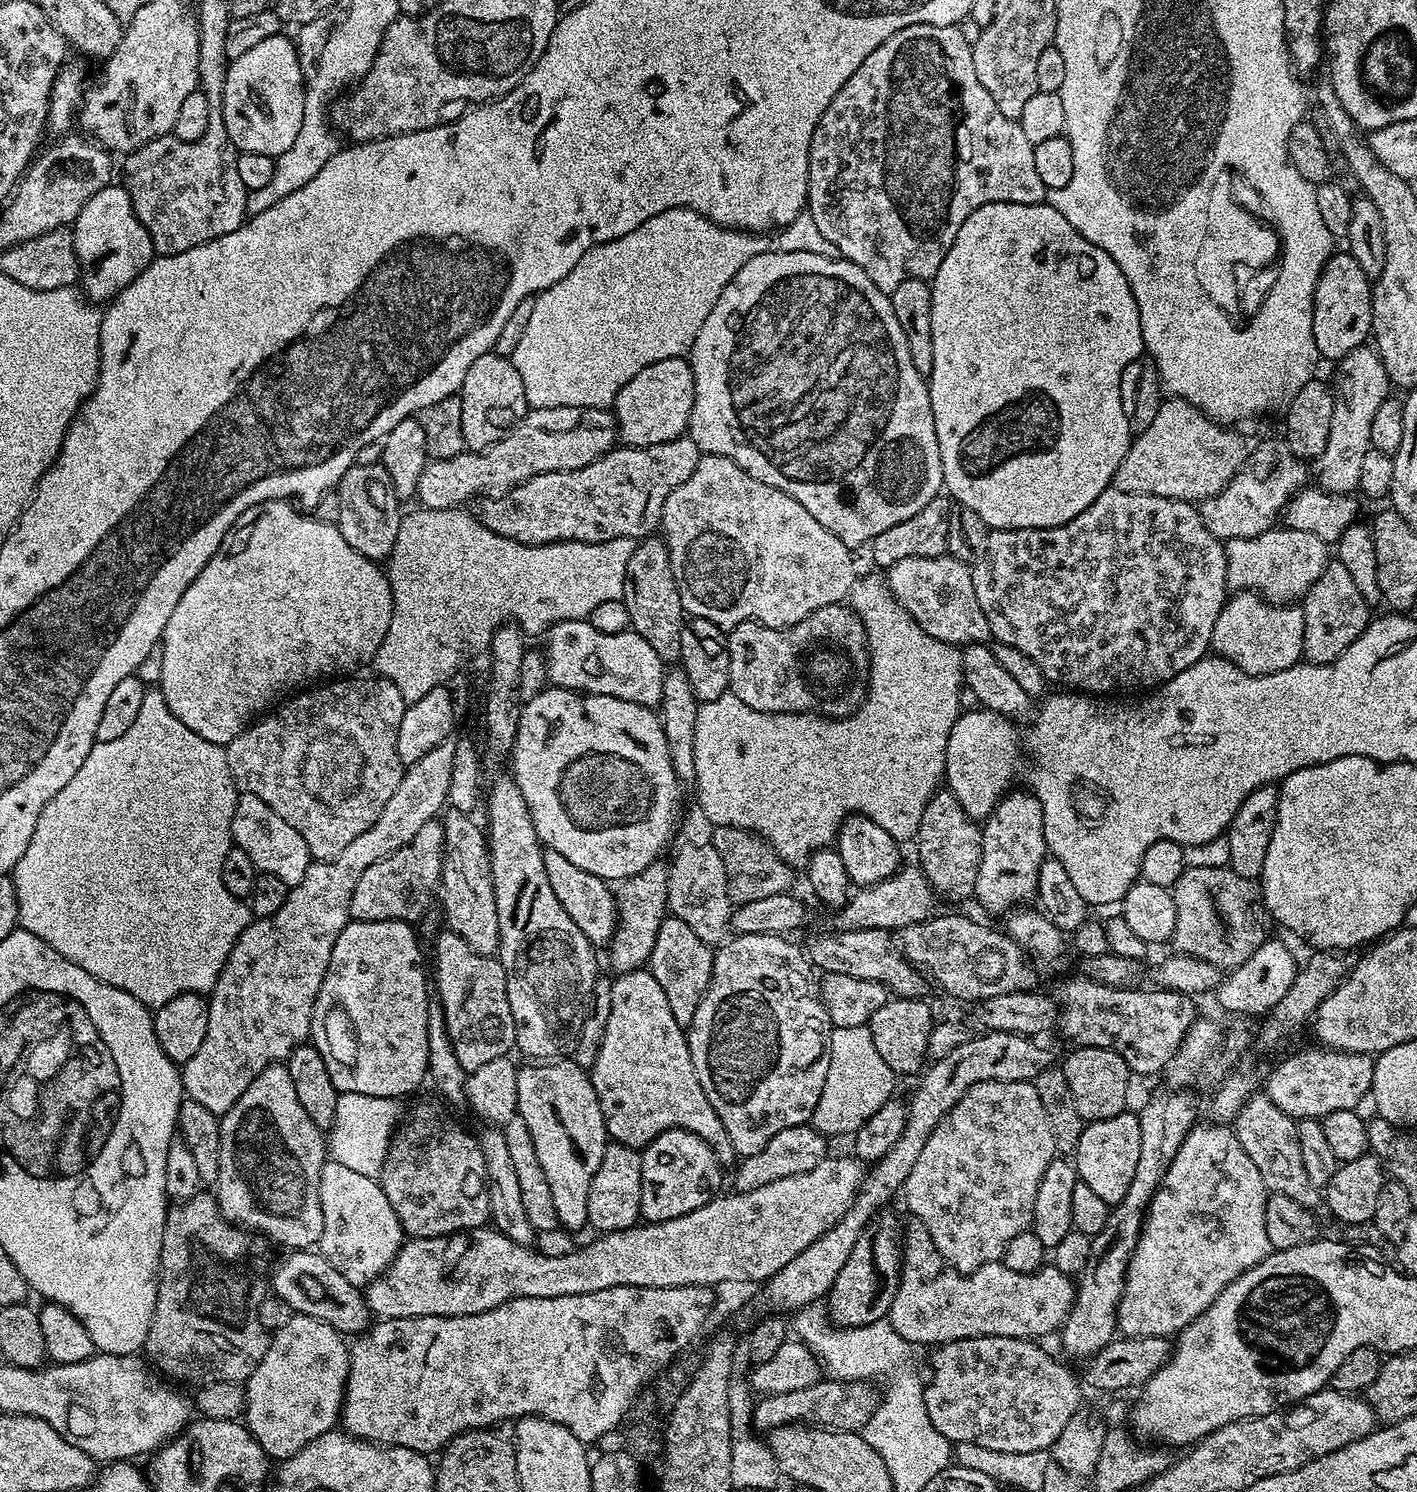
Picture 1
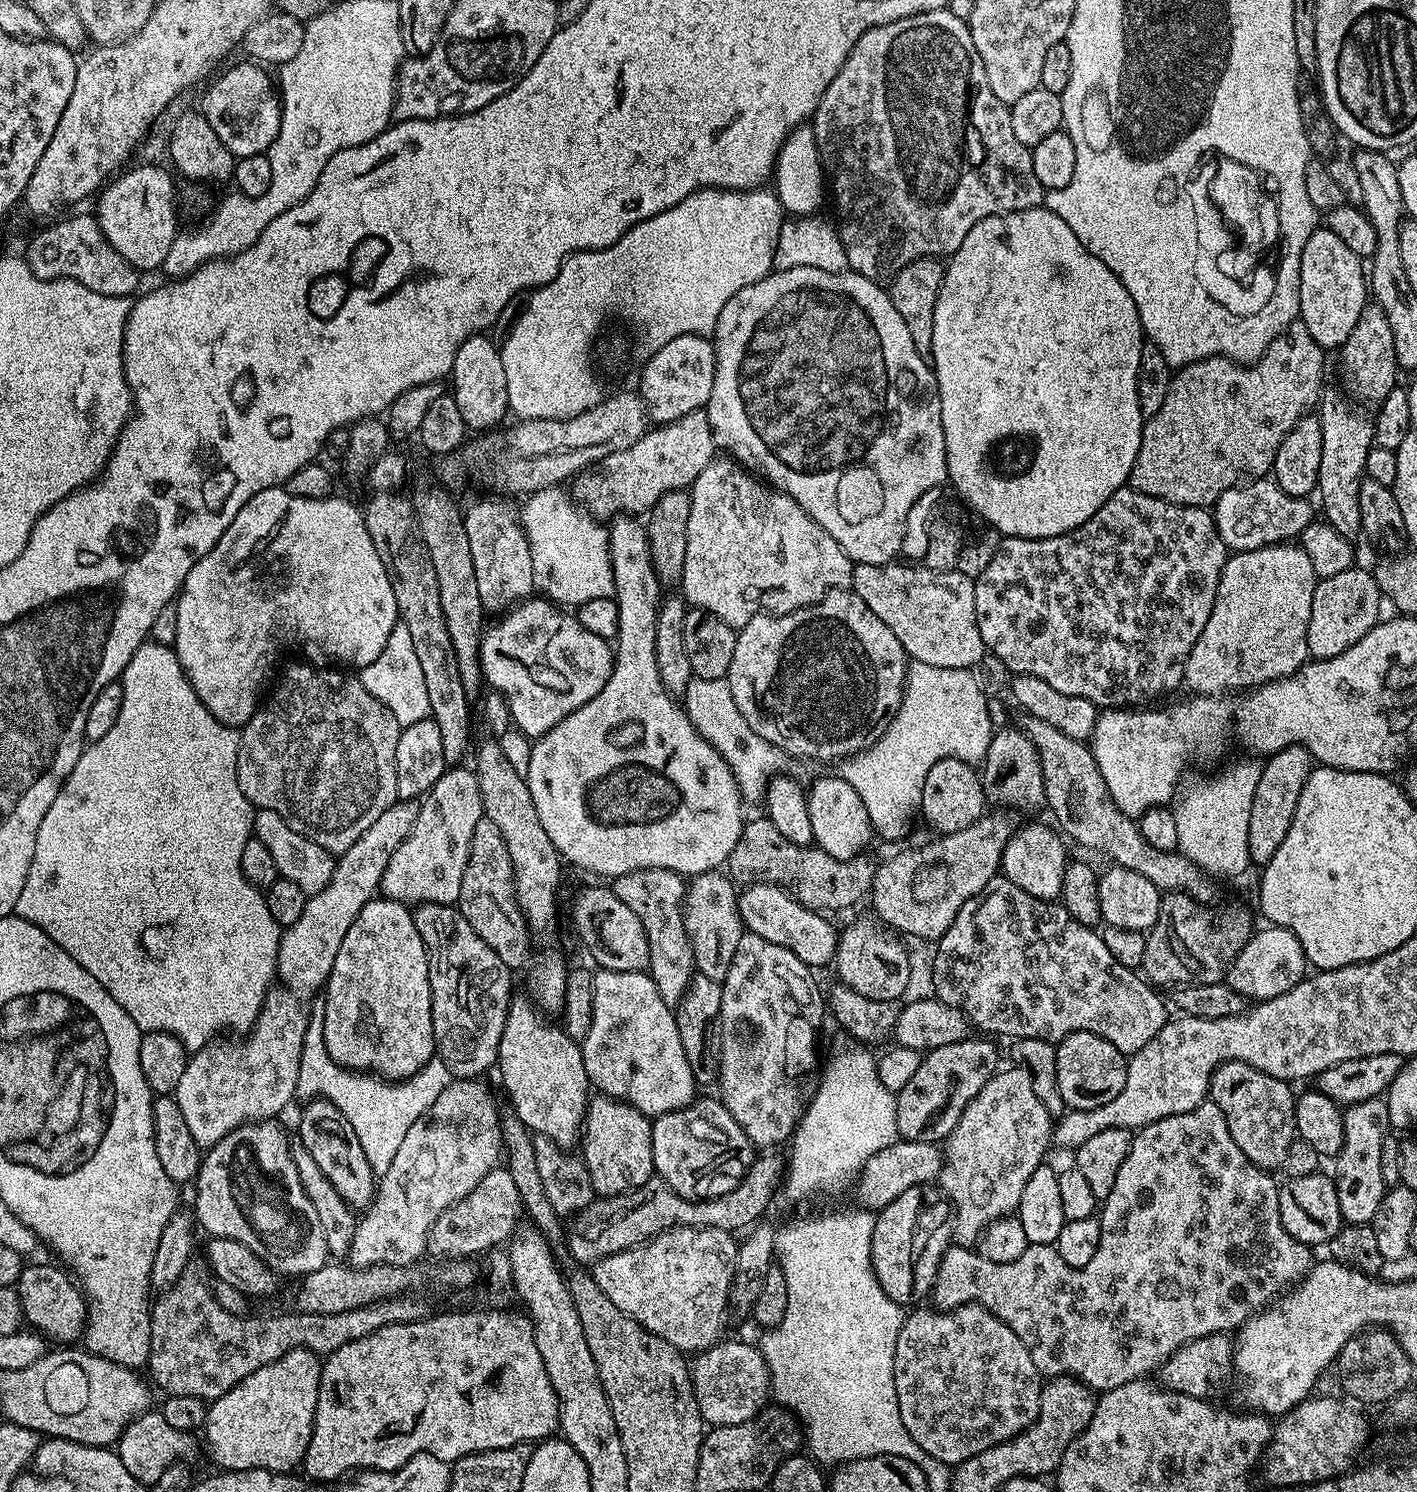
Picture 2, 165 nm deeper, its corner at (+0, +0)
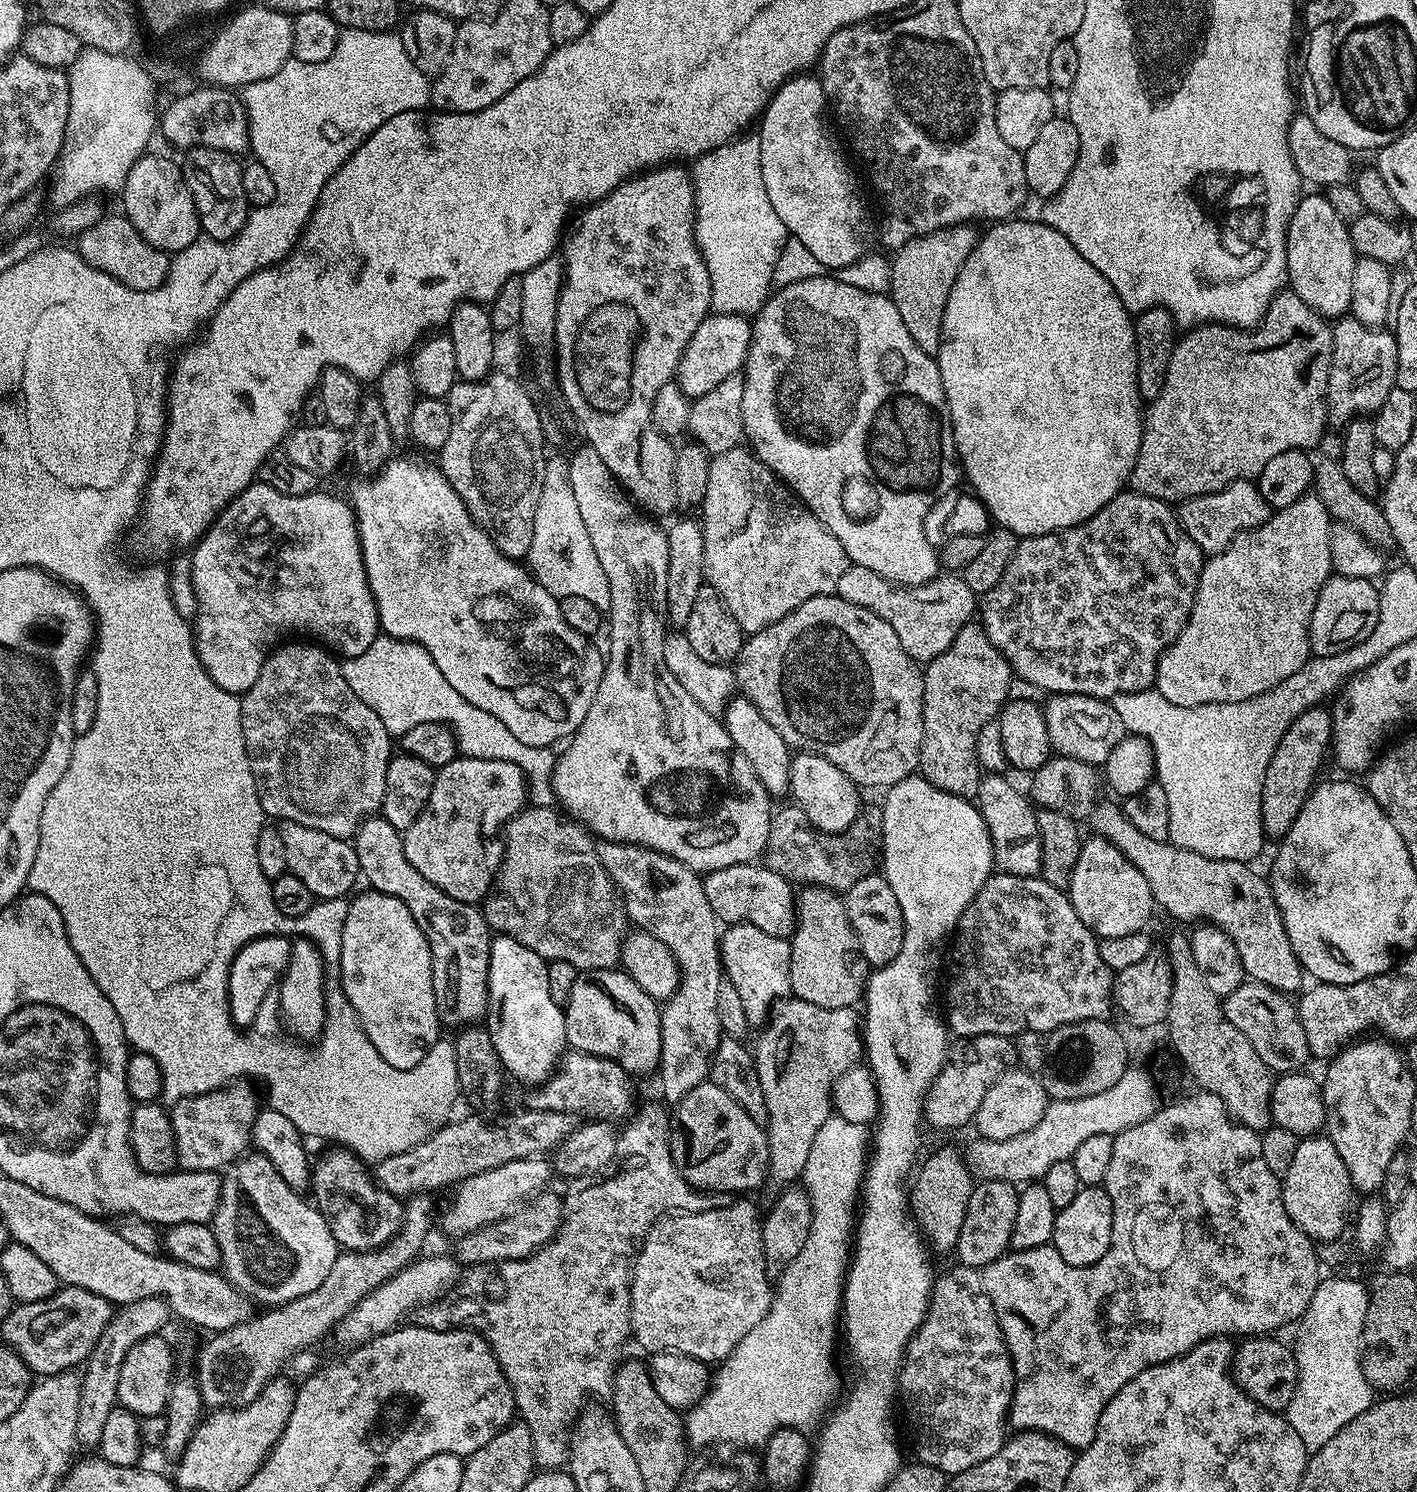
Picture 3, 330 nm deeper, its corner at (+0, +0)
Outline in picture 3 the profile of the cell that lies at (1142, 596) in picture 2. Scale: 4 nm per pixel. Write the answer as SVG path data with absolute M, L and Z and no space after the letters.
M1125 490L1119 492L1105 508L1098 510L1094 518L1078 526L1041 536L1026 536L1017 543L1014 558L1010 560L1010 566L1006 566L1006 574L1002 574L998 586L983 593L978 604L978 620L990 642L994 642L996 649L1008 659L1008 664L1019 679L1021 676L1026 683L1033 684L1036 688L1045 688L1045 693L1048 694L1082 694L1106 701L1111 701L1119 692L1146 692L1155 685L1156 661L1186 626L1206 559L1205 552L1185 534L1177 513L1168 508L1171 507L1163 500Z

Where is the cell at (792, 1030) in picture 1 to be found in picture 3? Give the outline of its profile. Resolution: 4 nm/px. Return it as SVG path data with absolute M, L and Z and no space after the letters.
M729 924L720 938L720 955L724 962L726 978L742 994L749 1025L760 1026L767 1021L772 1005L787 997L790 986L791 943L783 936L766 934L753 924Z

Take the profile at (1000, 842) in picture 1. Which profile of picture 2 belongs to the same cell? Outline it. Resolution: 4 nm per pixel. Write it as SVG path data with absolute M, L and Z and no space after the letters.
M1019 726L997 727L993 731L990 750L986 750L986 758L982 765L982 779L989 805L1013 810L1012 808L1032 808L1035 804L1045 803L1042 762L1038 758L1038 750Z

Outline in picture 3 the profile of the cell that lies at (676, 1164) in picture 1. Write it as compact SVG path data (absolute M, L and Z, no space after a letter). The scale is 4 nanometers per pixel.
M705 1082L694 1086L675 1105L670 1120L670 1147L672 1161L678 1166L682 1178L693 1188L699 1188L708 1194L748 1194L751 1188L760 1188L768 1180L768 1134L767 1131L726 1090L718 1085Z

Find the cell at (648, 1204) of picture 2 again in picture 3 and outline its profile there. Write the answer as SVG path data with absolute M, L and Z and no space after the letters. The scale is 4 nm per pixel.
M663 1103L660 1104L644 1104L641 1108L639 1105L635 1109L634 1115L627 1121L627 1124L629 1123L628 1126L624 1132L622 1130L619 1133L616 1142L616 1157L612 1160L611 1171L607 1174L597 1175L587 1182L576 1178L569 1183L572 1185L569 1186L568 1193L565 1191L562 1196L564 1202L564 1221L561 1222L560 1229L556 1231L556 1237L553 1240L549 1240L547 1244L543 1244L536 1252L532 1252L521 1260L503 1260L497 1264L471 1265L461 1275L460 1279L456 1281L456 1285L452 1287L448 1295L440 1297L433 1304L423 1304L410 1317L413 1325L422 1328L433 1328L434 1330L444 1330L447 1327L466 1328L474 1332L479 1332L488 1341L488 1344L492 1347L492 1353L496 1355L496 1360L500 1363L502 1374L512 1391L519 1419L523 1420L526 1426L530 1426L530 1434L534 1442L536 1468L540 1470L560 1470L565 1467L570 1447L570 1437L576 1423L576 1418L584 1411L589 1401L591 1401L588 1399L591 1396L604 1396L604 1398L608 1398L612 1395L612 1381L616 1378L616 1369L622 1360L620 1351L623 1350L624 1343L630 1340L632 1330L632 1286L631 1283L626 1282L626 1276L624 1280L624 1267L627 1264L629 1267L630 1262L635 1261L636 1254L639 1252L640 1247L643 1246L644 1240L648 1236L649 1230L652 1229L653 1224L661 1219L662 1214L704 1212L707 1208L722 1208L726 1203L723 1195L705 1194L701 1189L693 1188L691 1184L688 1184L686 1178L682 1178L678 1166L672 1161L671 1147L667 1143L660 1144L660 1139L663 1136L665 1139L670 1132L669 1109Z

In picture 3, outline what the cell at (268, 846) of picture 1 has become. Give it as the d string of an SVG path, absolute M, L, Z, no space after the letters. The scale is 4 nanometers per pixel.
M289 820L279 821L278 827L282 834L282 843L286 846L288 871L302 878L302 883L312 891L313 897L321 901L339 900L353 891L351 888L355 886L356 880L358 881L360 867L355 847L347 839L331 836Z

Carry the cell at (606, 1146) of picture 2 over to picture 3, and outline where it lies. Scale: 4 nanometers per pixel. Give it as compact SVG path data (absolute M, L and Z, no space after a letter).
M568 1050L560 1057L555 1072L533 1091L536 1093L533 1094L530 1104L538 1110L558 1110L573 1114L589 1112L592 1115L589 1117L599 1118L604 1122L617 1122L620 1119L623 1121L634 1108L632 1084L628 1080L631 1080L629 1073L613 1060Z

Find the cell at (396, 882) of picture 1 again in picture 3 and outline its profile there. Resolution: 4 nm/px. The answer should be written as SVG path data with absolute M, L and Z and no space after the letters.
M460 754L448 765L440 766L422 814L418 814L414 826L403 833L404 853L406 858L410 858L410 866L414 866L414 870L418 870L426 882L434 882L438 890L450 894L450 898L479 905L491 892L496 874L500 871L500 863L504 860L504 826L524 811L529 803L528 783L529 777L524 776L514 762L470 758Z

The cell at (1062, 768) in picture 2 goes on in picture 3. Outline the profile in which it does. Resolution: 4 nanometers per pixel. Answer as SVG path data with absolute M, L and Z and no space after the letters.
M1097 803L1090 817L1091 831L1109 840L1146 878L1155 907L1165 908L1176 920L1207 922L1221 928L1234 942L1238 958L1242 958L1245 977L1285 994L1299 993L1306 973L1290 946L1282 914L1276 905L1271 883L1242 860L1215 860L1192 850L1178 848L1168 840L1154 842L1141 834L1119 803Z

